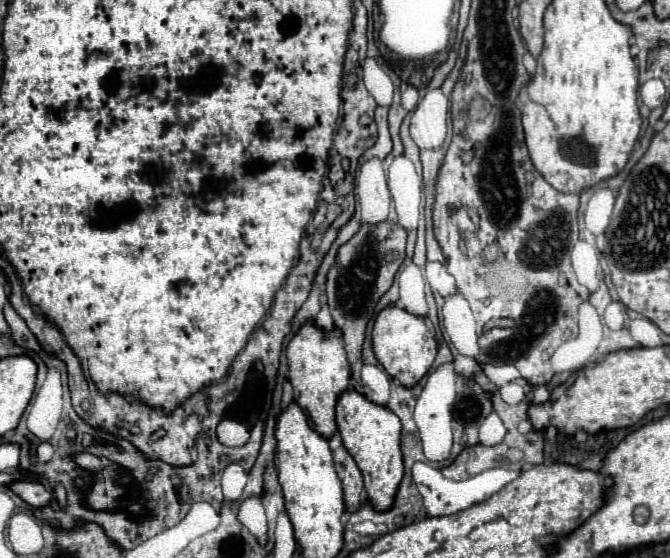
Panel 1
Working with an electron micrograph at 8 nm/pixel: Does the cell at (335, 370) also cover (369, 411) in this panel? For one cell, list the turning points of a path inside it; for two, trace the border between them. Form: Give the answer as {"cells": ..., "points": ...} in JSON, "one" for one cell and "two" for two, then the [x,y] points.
{"cells":"two","points":[[338,431],[337,421],[335,418],[335,406],[337,405],[337,400],[339,399],[341,392],[344,392],[345,390],[348,390],[350,388]]}

